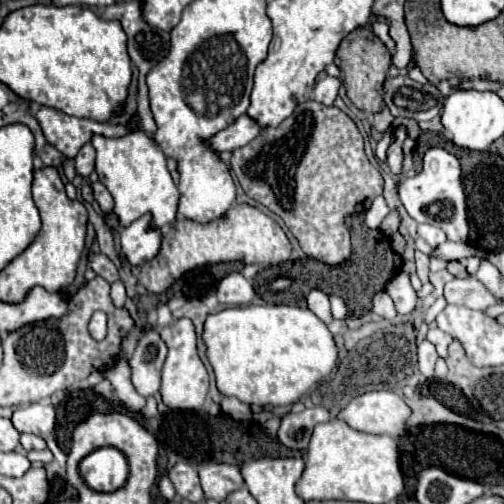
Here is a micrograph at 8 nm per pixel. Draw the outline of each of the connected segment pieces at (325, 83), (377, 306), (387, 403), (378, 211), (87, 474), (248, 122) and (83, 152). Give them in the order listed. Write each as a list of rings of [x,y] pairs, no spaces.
[[[321,76],[315,84],[315,100],[325,104],[325,106],[333,106],[333,100],[337,98],[337,92],[339,92],[339,86],[341,86],[341,80],[339,78],[333,78],[333,76]]]
[[[378,292],[372,300],[372,313],[383,318],[394,318],[397,315],[393,300],[385,294],[385,292]]]
[[[391,390],[365,392],[353,398],[337,418],[347,422],[353,430],[369,434],[387,434],[399,438],[405,422],[411,416],[409,406]]]
[[[379,196],[379,198],[371,204],[371,208],[367,210],[365,224],[367,224],[369,228],[379,228],[381,220],[383,220],[387,214],[389,214],[389,206],[385,204],[385,198],[383,198],[383,196]]]
[[[113,447],[99,448],[83,458],[79,472],[89,488],[97,492],[115,492],[127,480],[127,460]]]
[[[239,116],[233,124],[229,124],[227,128],[223,128],[221,132],[217,132],[215,136],[211,136],[207,140],[209,148],[215,152],[223,152],[223,150],[235,150],[241,148],[245,144],[249,144],[257,134],[261,132],[261,128],[247,116]]]
[[[85,144],[79,150],[75,156],[75,168],[83,178],[89,178],[89,174],[95,170],[95,148],[91,144]]]

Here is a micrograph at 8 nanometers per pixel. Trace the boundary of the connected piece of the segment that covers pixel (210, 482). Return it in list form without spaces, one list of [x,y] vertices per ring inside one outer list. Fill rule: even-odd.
[[[213,460],[201,462],[197,466],[197,472],[199,472],[205,496],[217,502],[225,500],[227,494],[243,486],[243,476],[239,476],[239,468],[225,462],[213,462]]]

